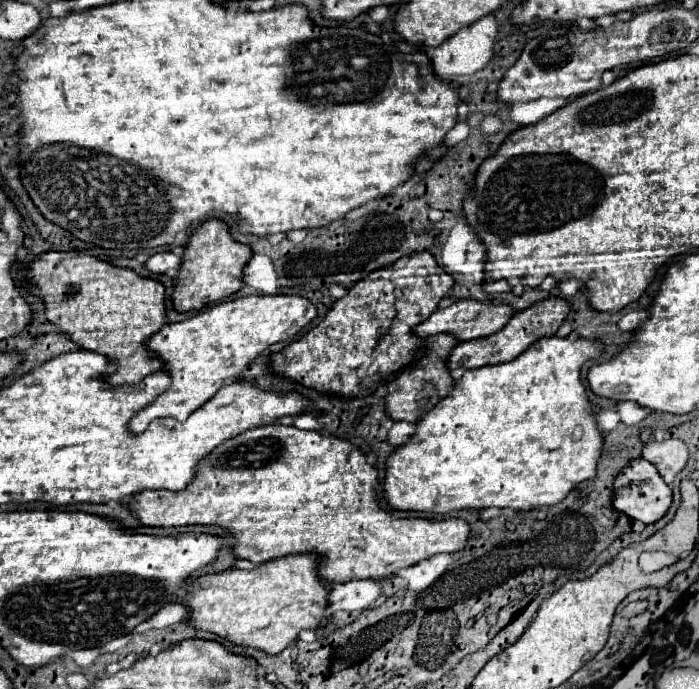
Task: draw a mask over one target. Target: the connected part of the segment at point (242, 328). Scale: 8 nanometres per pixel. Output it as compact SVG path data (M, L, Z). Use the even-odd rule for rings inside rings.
M252 294L214 304L184 322L166 324L150 338L150 342L146 342L146 346L166 362L166 370L172 374L172 386L130 420L130 432L144 432L152 420L164 416L186 420L188 414L204 406L224 382L238 378L258 354L276 342L296 336L316 316L318 310L308 298Z

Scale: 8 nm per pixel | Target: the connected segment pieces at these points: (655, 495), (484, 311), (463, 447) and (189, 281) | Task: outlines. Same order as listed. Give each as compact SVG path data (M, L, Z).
M644 458L630 462L614 480L614 508L630 516L632 520L654 524L668 512L670 504L672 504L670 486L662 482L662 476L658 474L658 470L654 470L654 464L646 462Z
M456 300L454 304L450 304L444 310L436 310L426 322L418 324L414 328L414 334L428 338L440 332L450 332L454 334L460 342L464 340L474 340L474 338L482 338L482 336L490 336L498 330L502 330L502 326L506 326L506 322L514 316L514 308L506 302L502 304L494 304L494 302L480 302L480 300Z
M546 336L534 342L524 354L520 354L518 358L506 364L494 364L494 366L488 364L488 366L480 366L474 370L466 370L464 376L456 380L452 394L446 396L442 402L438 402L438 406L434 406L434 410L430 410L424 418L420 418L416 434L388 458L388 470L386 470L386 480L384 480L384 496L388 504L394 510L426 510L426 512L444 514L444 512L460 510L460 508L490 508L490 506L512 508L512 510L532 510L538 506L552 506L552 504L562 502L576 484L594 478L596 468L598 468L596 462L602 454L604 432L596 424L596 416L600 410L588 400L586 388L582 386L582 380L580 380L582 364L586 364L588 360L600 358L602 352L604 352L604 344L600 340L588 340L588 338L570 340L570 338Z
M218 218L206 220L202 226L198 226L186 244L186 254L182 258L180 274L176 278L176 290L172 294L174 306L178 312L188 310L202 310L214 302L220 302L222 298L232 296L238 292L244 282L244 266L252 258L252 250L246 244L240 244L232 238L230 226Z

